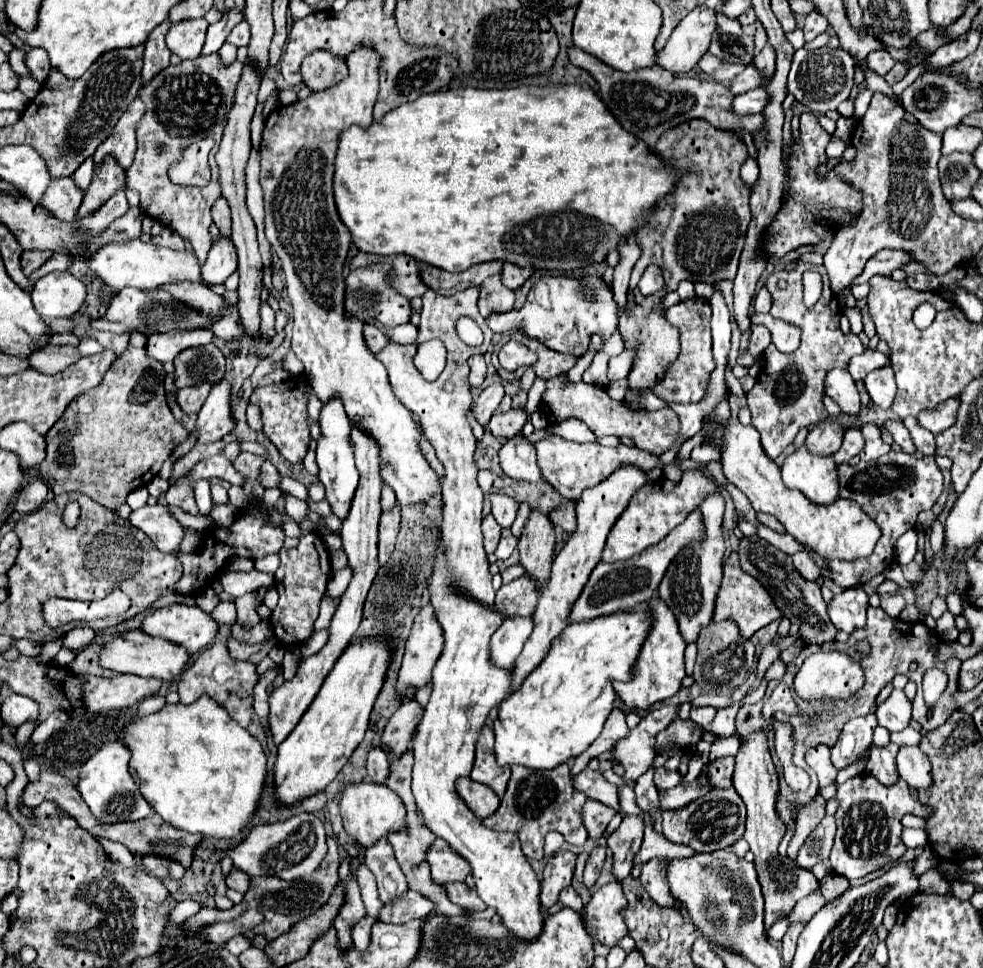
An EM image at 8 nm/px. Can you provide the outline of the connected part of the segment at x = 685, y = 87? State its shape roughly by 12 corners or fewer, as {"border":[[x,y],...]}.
{"border":[[579,48],[617,122],[649,148],[693,118],[755,134],[763,114],[729,112],[719,82],[651,66],[625,74]]}

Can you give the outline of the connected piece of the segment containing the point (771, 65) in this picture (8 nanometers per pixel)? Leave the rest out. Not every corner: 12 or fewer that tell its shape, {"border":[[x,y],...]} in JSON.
{"border":[[767,44],[753,64],[765,74],[773,76],[775,54],[773,46]]}

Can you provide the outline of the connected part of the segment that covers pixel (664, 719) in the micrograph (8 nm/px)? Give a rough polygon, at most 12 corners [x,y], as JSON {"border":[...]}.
{"border":[[677,706],[649,712],[613,756],[625,780],[655,760],[655,736],[677,718]]}

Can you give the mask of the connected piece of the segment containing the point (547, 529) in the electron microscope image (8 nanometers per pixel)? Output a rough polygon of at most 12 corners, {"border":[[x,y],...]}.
{"border":[[531,508],[519,538],[519,562],[549,578],[555,530],[551,518]]}

